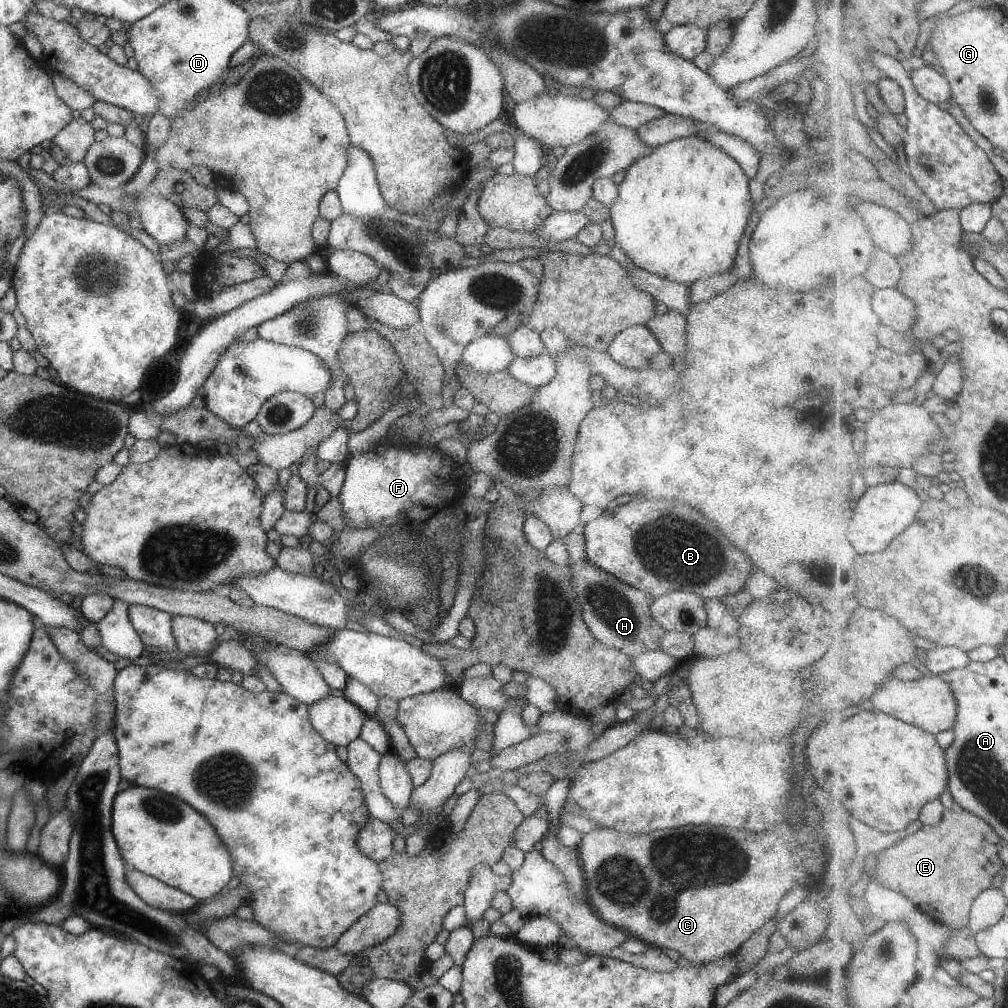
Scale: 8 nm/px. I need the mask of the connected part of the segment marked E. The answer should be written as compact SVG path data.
M954 806L951 809L945 809L943 818L941 819L941 822L939 824L924 825L916 833L913 833L912 835L907 835L903 842L893 845L893 848L888 848L887 850L880 852L879 858L873 858L870 861L870 867L868 868L870 880L871 876L875 876L875 874L873 874L873 872L875 872L875 870L873 870L875 862L879 862L877 874L879 874L879 882L881 882L881 884L883 884L885 888L891 888L891 890L895 892L904 894L907 898L909 898L909 900L912 900L919 908L925 908L930 916L936 916L937 921L948 924L949 926L955 928L955 930L965 930L966 926L970 923L970 912L972 911L973 903L975 902L975 900L977 900L977 897L983 891L986 891L988 888L995 886L994 880L996 879L996 876L1004 870L1004 860L1001 858L1000 855L1001 847L1004 843L1005 842L1003 838L1001 838L999 834L997 834L997 832L993 830L993 827L988 822L985 822L985 820L979 818L979 816L973 814L972 812L965 811L963 810L963 808L958 808L957 806Z

